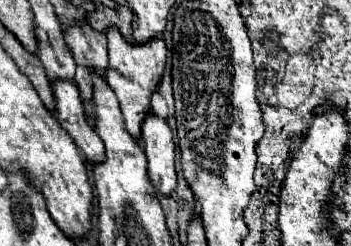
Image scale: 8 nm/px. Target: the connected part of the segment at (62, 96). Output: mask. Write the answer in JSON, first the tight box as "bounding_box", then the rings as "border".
{"bounding_box":[52,81,104,165],"border":[[[54,81],[52,89],[56,97],[54,117],[58,119],[62,129],[68,131],[68,135],[74,139],[74,143],[80,147],[80,151],[92,165],[104,161],[104,145],[98,133],[86,121],[78,87],[72,81],[60,81],[60,83]]]}

